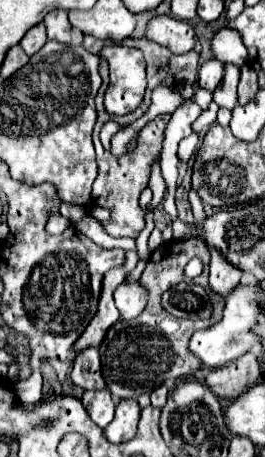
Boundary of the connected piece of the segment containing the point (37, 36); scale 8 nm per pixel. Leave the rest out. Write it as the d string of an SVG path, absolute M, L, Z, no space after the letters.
M37 24L33 26L21 40L21 48L27 52L27 56L33 56L43 44L47 42L47 34L45 34L45 26L43 24Z

